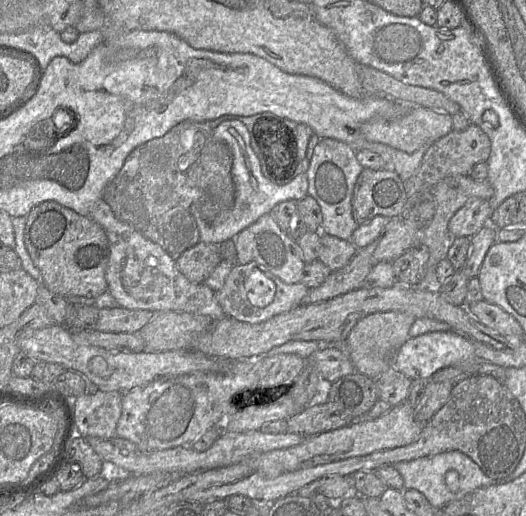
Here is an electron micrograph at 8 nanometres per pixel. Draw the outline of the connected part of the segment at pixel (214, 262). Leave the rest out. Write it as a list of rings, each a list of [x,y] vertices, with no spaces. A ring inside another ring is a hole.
[[[199,241],[176,260],[178,270],[193,283],[203,283],[222,260],[220,244]]]

